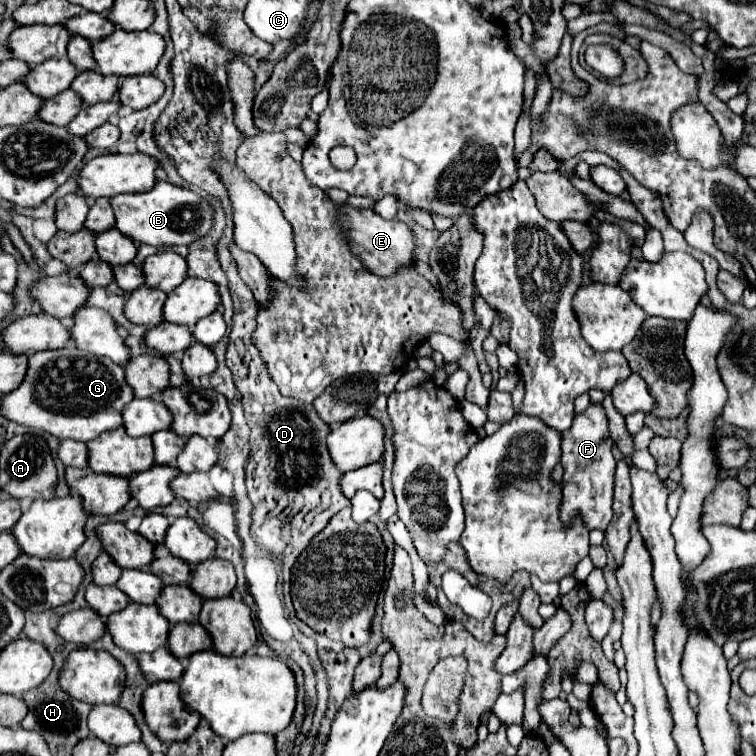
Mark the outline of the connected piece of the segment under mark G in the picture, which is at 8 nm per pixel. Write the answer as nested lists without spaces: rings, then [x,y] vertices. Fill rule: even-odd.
[[[70,341],[64,349],[54,349],[54,351],[40,351],[30,357],[28,361],[28,373],[20,389],[4,395],[2,401],[2,415],[8,419],[28,425],[28,427],[38,427],[44,429],[58,439],[76,439],[76,441],[92,441],[100,433],[118,429],[122,427],[122,411],[124,407],[134,399],[132,387],[126,383],[124,367],[116,365],[108,357],[96,357],[92,353],[84,353],[76,349],[76,345]]]

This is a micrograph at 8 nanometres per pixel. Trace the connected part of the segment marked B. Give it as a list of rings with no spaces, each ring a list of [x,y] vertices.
[[[156,181],[156,185],[146,193],[128,193],[112,197],[110,203],[116,215],[116,229],[120,229],[136,243],[146,243],[154,247],[190,245],[206,237],[214,225],[214,207],[210,201],[202,199],[190,189],[176,187],[166,181]]]

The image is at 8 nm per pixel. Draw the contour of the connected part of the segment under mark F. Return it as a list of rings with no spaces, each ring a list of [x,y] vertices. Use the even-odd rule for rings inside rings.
[[[600,403],[590,405],[582,415],[574,417],[574,423],[568,431],[562,433],[562,507],[560,519],[564,523],[572,521],[576,513],[582,515],[582,521],[588,529],[604,531],[612,519],[612,485],[616,459],[612,457],[612,439],[608,433],[608,417]]]

